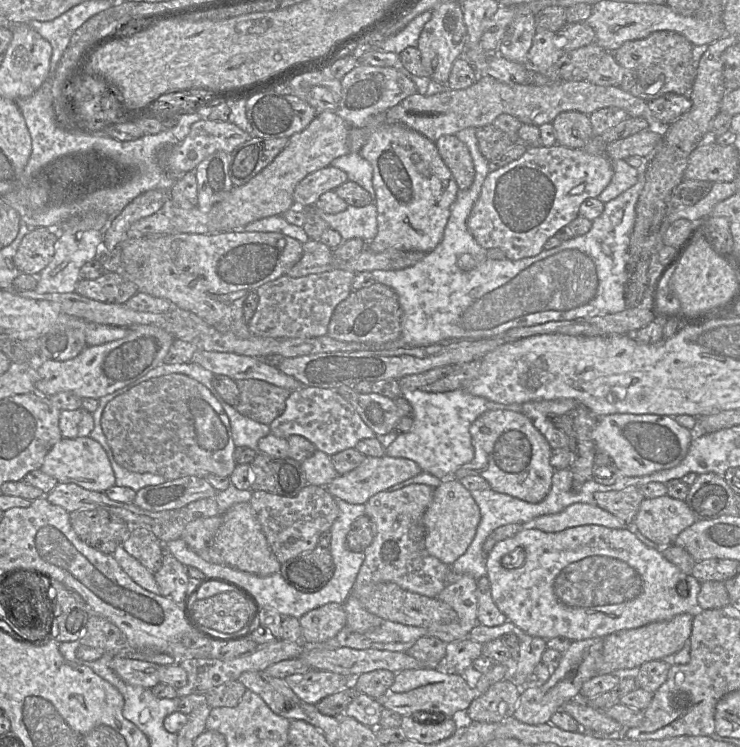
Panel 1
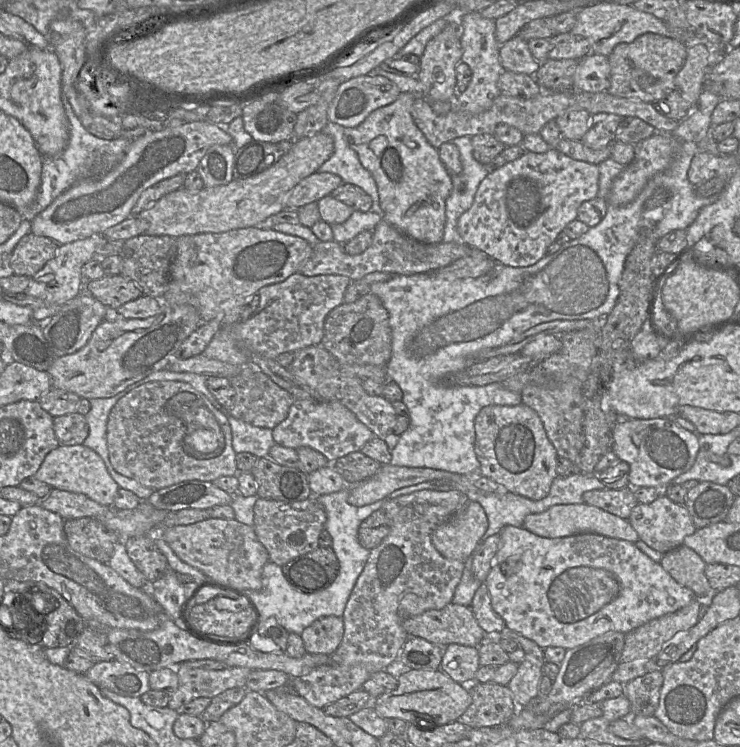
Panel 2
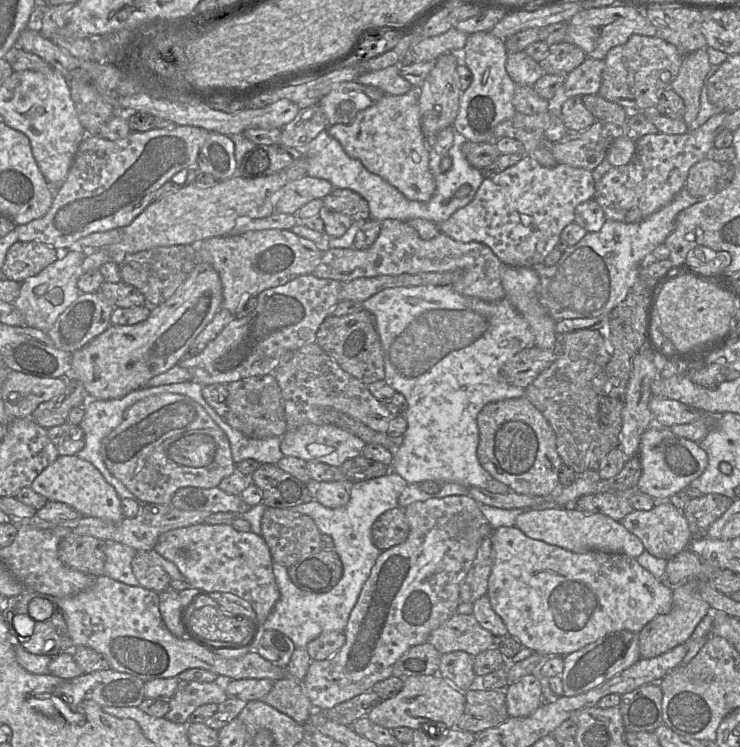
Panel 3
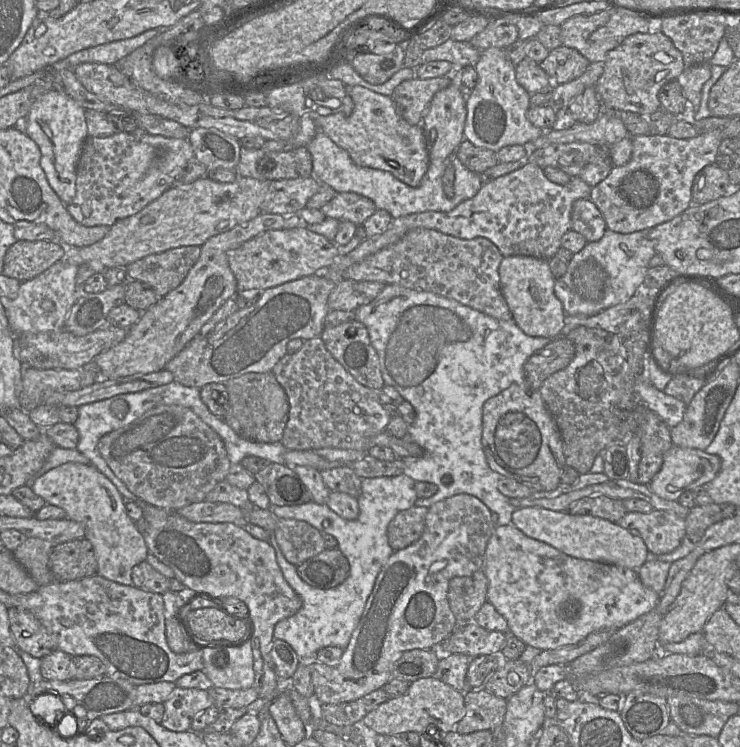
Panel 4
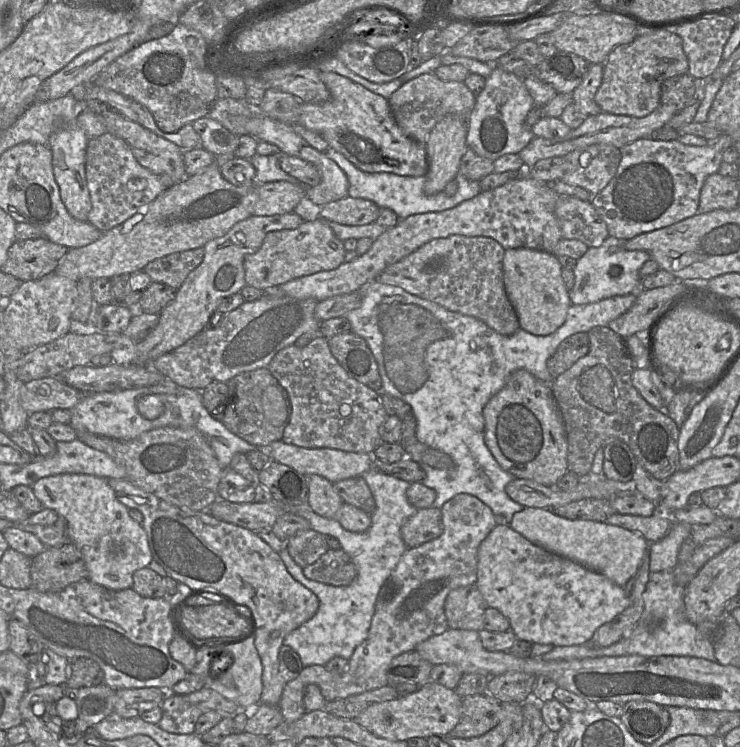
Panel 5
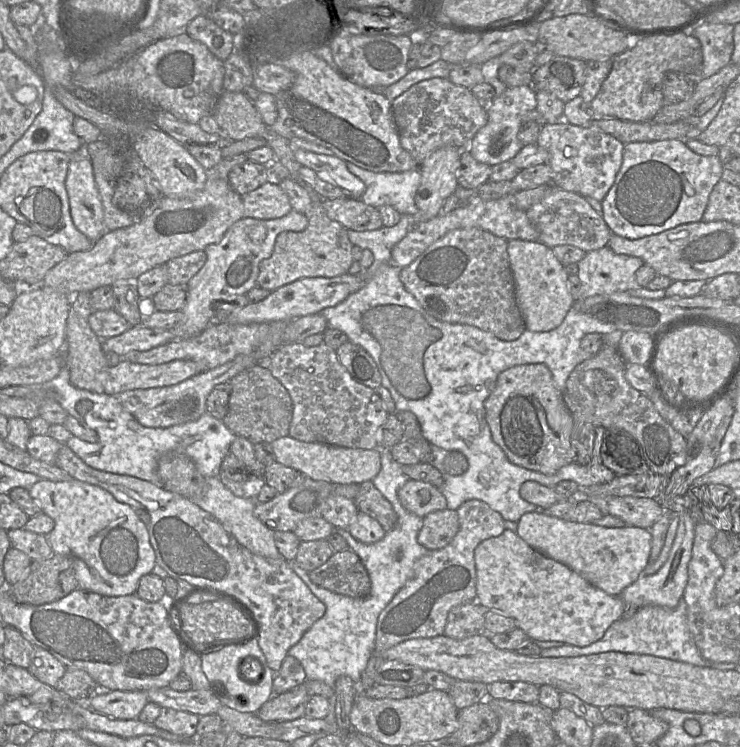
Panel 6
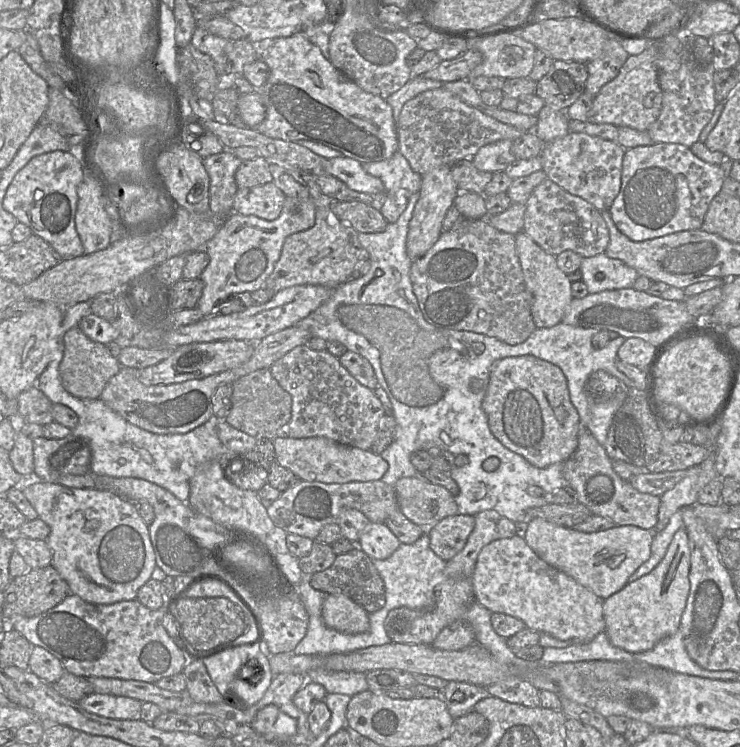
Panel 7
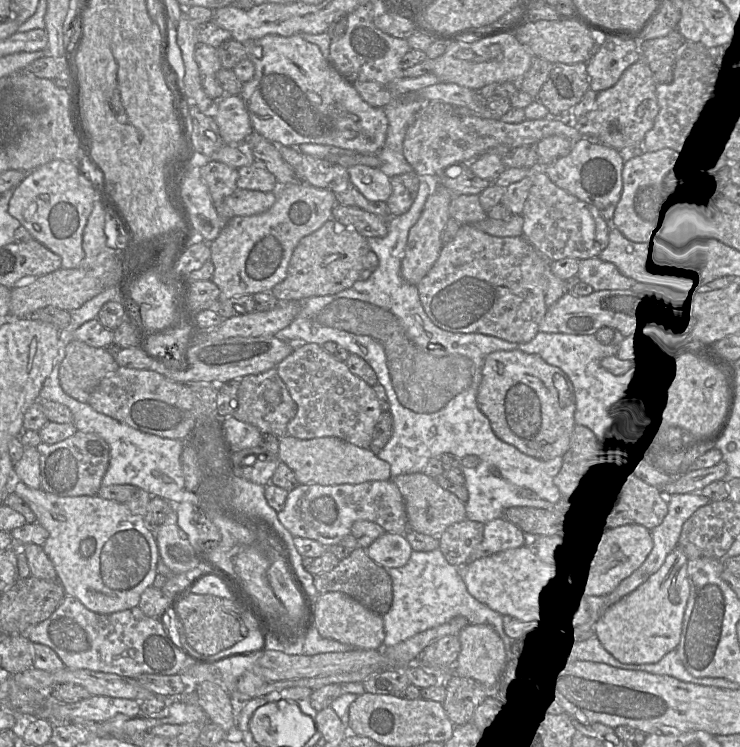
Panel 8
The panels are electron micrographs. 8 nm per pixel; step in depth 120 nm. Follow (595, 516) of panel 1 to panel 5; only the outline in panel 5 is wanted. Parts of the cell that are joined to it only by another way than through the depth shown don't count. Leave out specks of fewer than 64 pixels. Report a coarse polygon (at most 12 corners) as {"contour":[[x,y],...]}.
{"contour":[[525,507],[510,527],[621,587],[650,544],[642,534]]}

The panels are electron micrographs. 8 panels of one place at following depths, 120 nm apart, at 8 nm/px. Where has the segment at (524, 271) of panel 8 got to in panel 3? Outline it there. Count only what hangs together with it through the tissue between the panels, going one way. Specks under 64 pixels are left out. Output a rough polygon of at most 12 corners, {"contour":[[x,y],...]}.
{"contour":[[385,219],[362,250],[329,248],[311,274],[361,277],[461,270],[455,291],[505,298],[500,259],[441,232],[424,240]]}

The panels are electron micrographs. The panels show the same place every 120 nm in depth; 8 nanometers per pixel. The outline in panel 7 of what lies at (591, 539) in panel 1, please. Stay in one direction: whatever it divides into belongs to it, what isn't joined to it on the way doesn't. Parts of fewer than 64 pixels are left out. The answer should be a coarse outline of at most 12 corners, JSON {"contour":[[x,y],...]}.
{"contour":[[517,534],[480,551],[474,599],[559,640],[605,631],[604,599]]}

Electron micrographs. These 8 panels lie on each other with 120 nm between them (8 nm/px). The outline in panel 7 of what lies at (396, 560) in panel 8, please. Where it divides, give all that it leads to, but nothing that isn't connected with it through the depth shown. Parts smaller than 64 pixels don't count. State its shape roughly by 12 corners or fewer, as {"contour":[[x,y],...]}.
{"contour":[[370,523],[357,543],[370,558],[389,558],[401,542]]}

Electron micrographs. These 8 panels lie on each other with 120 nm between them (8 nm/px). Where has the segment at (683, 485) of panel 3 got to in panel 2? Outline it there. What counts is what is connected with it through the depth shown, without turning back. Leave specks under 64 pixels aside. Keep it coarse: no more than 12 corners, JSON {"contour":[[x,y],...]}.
{"contour":[[672,418],[619,419],[611,450],[632,488],[689,470],[697,433]]}

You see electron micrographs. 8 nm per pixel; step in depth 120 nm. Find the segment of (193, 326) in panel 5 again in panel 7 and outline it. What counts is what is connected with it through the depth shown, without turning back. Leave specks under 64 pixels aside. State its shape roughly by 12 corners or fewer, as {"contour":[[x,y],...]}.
{"contour":[[311,198],[275,220],[229,215],[203,248],[196,308],[261,289],[286,237],[315,224]]}

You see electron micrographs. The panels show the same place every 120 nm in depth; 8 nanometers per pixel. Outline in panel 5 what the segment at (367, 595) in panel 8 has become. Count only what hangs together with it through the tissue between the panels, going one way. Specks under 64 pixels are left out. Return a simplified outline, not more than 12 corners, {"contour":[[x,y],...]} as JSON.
{"contour":[[329,549],[303,568],[313,581],[348,586],[357,578],[352,558]]}

